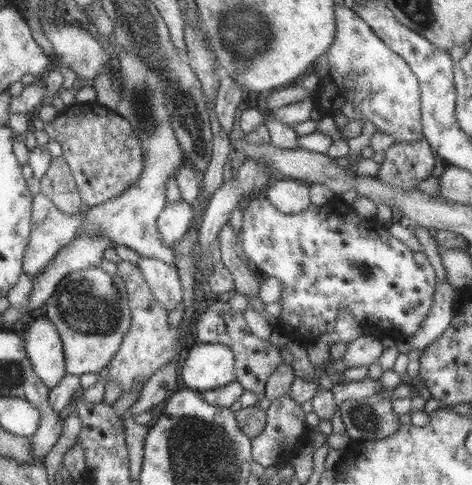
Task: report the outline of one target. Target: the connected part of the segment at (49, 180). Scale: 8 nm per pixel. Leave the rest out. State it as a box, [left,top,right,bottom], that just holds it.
[41,156,88,215]

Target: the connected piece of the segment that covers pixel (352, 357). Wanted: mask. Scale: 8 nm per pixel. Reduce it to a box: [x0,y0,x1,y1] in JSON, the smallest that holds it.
[342,333,384,368]

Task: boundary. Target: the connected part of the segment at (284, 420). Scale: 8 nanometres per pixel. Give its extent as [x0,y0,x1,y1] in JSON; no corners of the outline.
[251,395,310,468]

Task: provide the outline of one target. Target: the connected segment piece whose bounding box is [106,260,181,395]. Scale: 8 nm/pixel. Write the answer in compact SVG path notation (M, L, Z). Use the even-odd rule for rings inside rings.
M122 260L117 264L117 273L124 279L127 288L127 297L130 299L130 309L133 322L119 352L114 360L108 363L109 380L121 390L121 394L131 393L134 382L148 382L148 378L172 362L178 352L181 339L181 327L170 328L168 325L168 310L157 302L152 289L143 277L143 271L137 263Z

